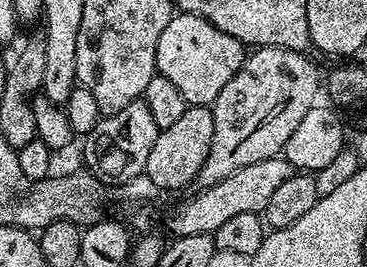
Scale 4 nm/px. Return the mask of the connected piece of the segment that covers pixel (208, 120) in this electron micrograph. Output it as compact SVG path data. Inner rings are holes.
M189 106L172 126L160 129L155 138L155 146L151 146L151 154L147 158L147 166L143 173L151 182L155 182L158 190L165 188L173 192L176 188L185 188L196 181L199 170L203 170L203 162L207 162L207 154L211 151L211 138L215 134L215 118L209 106Z

